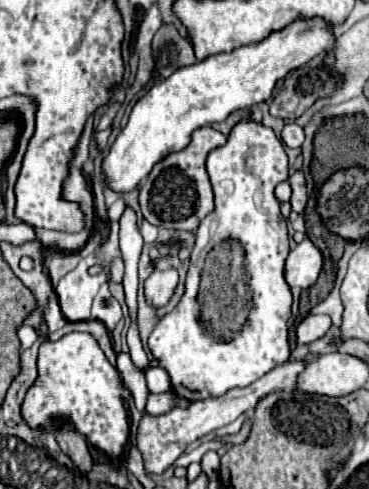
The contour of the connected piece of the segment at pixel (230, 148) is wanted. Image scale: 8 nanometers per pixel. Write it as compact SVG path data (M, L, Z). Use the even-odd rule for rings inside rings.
M243 119L233 127L233 131L227 137L227 143L221 145L219 149L213 149L207 157L207 173L211 177L211 185L215 191L215 209L201 221L197 229L197 241L191 251L191 263L187 271L187 283L185 283L185 293L179 299L177 307L169 313L163 315L153 333L149 335L149 349L153 357L159 361L159 365L169 373L171 377L171 387L175 395L187 399L187 401L199 401L199 399L209 399L209 397L221 397L229 389L235 387L247 387L265 373L269 373L273 367L285 363L291 355L289 347L289 317L291 317L291 303L293 295L291 289L285 281L285 259L289 255L289 237L287 237L287 221L279 211L279 201L275 197L275 187L281 181L289 179L289 165L287 165L287 153L283 149L283 143L275 137L275 133L261 123L253 123L249 119ZM225 239L239 239L245 247L245 261L247 261L247 271L249 271L249 287L251 287L251 311L249 311L249 321L247 325L229 341L221 343L215 337L207 335L205 329L199 323L199 303L197 303L197 291L199 291L199 275L201 267L205 261L205 255L217 245L219 241Z

